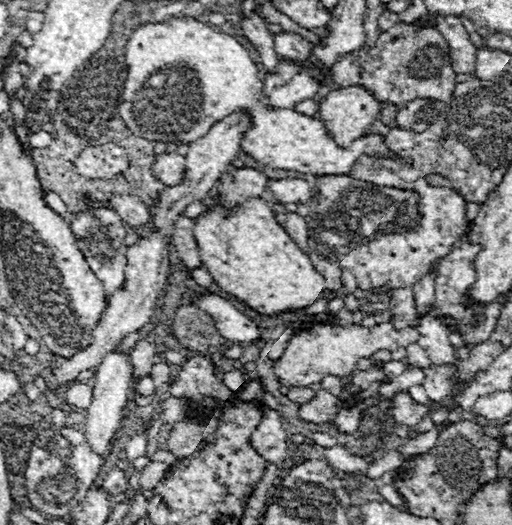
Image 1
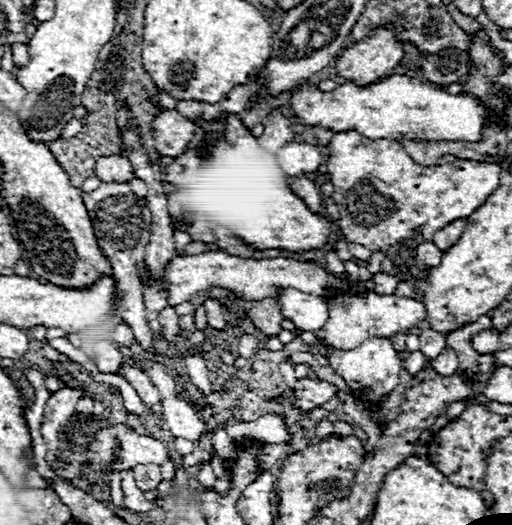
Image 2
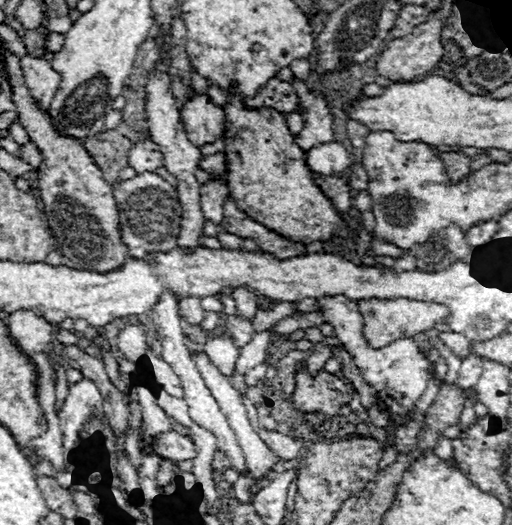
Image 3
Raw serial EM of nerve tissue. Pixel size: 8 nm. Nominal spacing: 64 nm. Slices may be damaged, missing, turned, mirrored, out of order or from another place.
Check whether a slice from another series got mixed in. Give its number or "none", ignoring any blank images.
none

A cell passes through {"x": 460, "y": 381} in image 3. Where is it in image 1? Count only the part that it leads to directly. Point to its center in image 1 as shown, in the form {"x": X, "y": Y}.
{"x": 438, "y": 378}

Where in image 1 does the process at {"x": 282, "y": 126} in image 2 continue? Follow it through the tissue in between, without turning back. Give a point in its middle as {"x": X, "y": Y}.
{"x": 238, "y": 185}

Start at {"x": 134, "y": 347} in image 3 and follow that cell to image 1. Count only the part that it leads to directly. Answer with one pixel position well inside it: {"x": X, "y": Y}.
{"x": 82, "y": 395}

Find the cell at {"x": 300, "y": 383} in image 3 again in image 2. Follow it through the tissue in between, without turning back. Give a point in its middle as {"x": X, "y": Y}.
{"x": 308, "y": 394}

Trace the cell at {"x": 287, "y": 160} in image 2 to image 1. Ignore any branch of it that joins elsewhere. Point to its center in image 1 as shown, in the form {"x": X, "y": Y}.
{"x": 287, "y": 191}

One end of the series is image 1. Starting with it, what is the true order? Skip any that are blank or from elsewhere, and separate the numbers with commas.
1, 2, 3

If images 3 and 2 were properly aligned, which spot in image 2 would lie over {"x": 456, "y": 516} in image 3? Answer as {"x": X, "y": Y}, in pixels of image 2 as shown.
{"x": 434, "y": 510}

